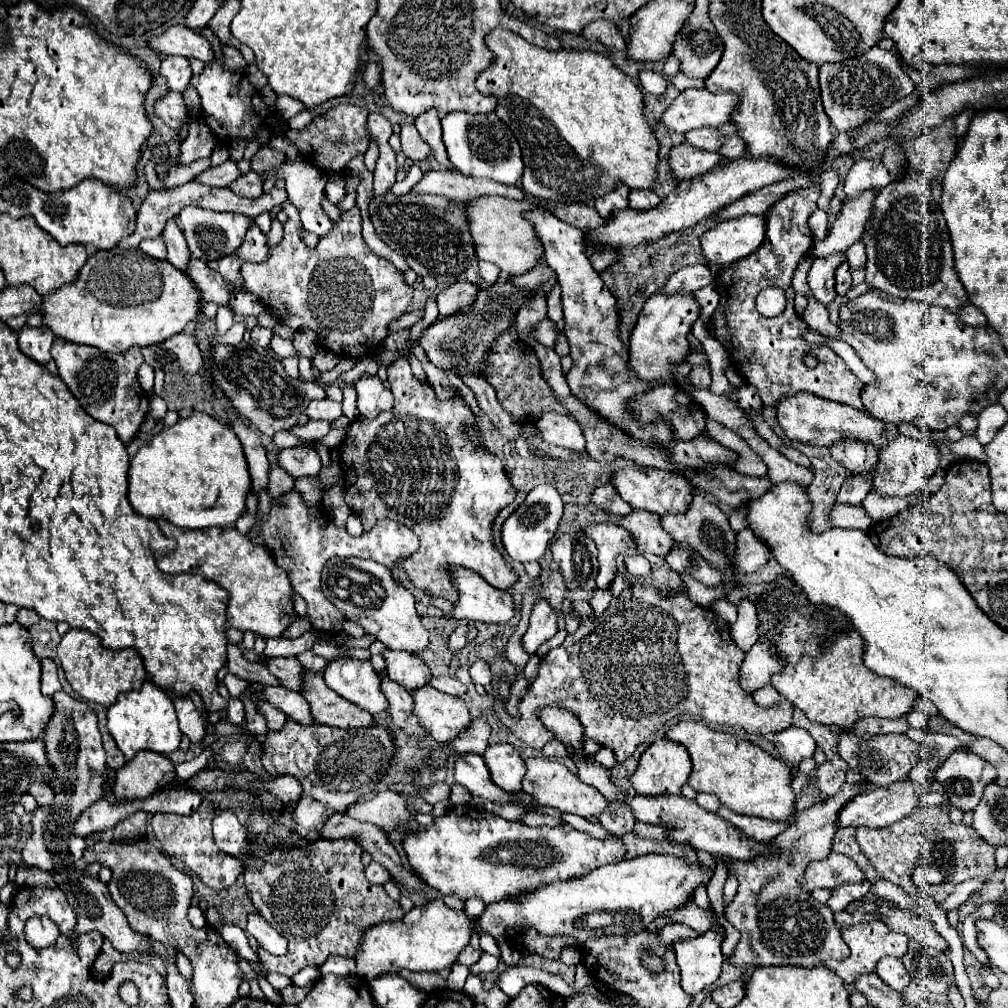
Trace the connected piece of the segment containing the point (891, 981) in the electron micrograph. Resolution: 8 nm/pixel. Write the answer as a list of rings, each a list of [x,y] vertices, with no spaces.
[[[884,958],[876,966],[876,974],[892,988],[892,990],[904,990],[910,984],[910,976],[902,964],[900,958]]]

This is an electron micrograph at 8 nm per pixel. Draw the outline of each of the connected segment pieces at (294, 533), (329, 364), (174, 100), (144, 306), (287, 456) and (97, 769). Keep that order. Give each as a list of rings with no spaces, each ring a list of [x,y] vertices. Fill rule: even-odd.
[[[288,490],[272,500],[268,518],[260,524],[260,538],[272,550],[274,560],[290,572],[292,588],[306,600],[306,616],[310,618],[312,628],[332,636],[342,632],[342,622],[346,620],[346,616],[324,596],[320,588],[320,572],[326,560],[330,560],[332,556],[358,556],[394,570],[398,568],[400,560],[412,556],[420,546],[418,536],[410,528],[392,520],[376,522],[376,526],[368,534],[350,536],[346,532],[346,526],[336,526],[324,516],[320,502],[308,504],[298,490]]]
[[[322,347],[318,348],[317,354],[313,359],[316,360],[313,360],[312,366],[320,373],[331,370],[340,361],[339,356],[336,356],[334,353],[327,352],[327,350]]]
[[[168,92],[156,102],[156,114],[172,128],[180,130],[188,122],[188,108],[180,92]]]
[[[112,248],[90,256],[74,284],[46,296],[40,314],[56,338],[120,354],[132,346],[158,344],[182,332],[196,318],[200,302],[200,290],[172,264],[154,260],[140,248]]]
[[[286,448],[280,450],[278,462],[294,476],[316,476],[321,468],[321,459],[312,448]]]
[[[56,692],[52,696],[54,700],[54,714],[44,726],[44,748],[46,748],[46,760],[52,768],[50,776],[50,788],[54,790],[54,804],[52,806],[38,806],[32,814],[32,834],[22,846],[22,860],[28,866],[46,870],[52,874],[58,888],[66,894],[68,904],[76,912],[78,924],[76,930],[68,936],[72,942],[80,932],[92,932],[98,930],[104,934],[114,948],[122,952],[144,952],[148,950],[146,936],[140,936],[134,932],[120,908],[112,902],[108,886],[98,880],[96,876],[84,876],[84,870],[80,870],[72,856],[70,856],[70,838],[74,836],[74,822],[78,816],[98,802],[104,796],[104,784],[108,780],[108,766],[106,766],[106,754],[102,748],[100,732],[98,732],[98,720],[96,714],[88,708],[84,700],[76,700],[68,696],[66,692]]]

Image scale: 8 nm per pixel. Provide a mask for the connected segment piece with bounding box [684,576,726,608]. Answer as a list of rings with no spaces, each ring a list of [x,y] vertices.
[[[684,576],[684,582],[686,582],[686,586],[688,586],[688,596],[690,596],[690,600],[694,602],[694,604],[698,604],[698,606],[706,606],[706,608],[710,608],[716,600],[722,600],[724,596],[726,596],[726,590],[724,588],[708,588],[708,586],[704,586],[704,584],[700,584],[700,582],[696,582],[694,578],[690,578],[690,576]]]

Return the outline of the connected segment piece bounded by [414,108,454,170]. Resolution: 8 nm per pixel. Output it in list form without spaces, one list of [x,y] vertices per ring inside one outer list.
[[[432,108],[432,110],[424,112],[424,116],[418,116],[414,124],[416,124],[420,136],[430,144],[432,154],[438,160],[438,164],[442,164],[448,170],[454,170],[448,156],[446,156],[446,148],[444,148],[444,142],[442,142],[442,128],[440,128],[438,112]]]

